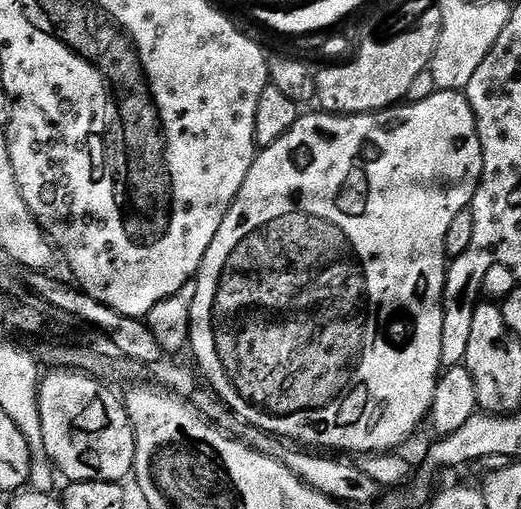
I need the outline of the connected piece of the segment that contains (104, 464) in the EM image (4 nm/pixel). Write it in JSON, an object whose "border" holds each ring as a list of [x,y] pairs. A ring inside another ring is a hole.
{"border":[[[56,369],[40,382],[38,407],[42,415],[42,439],[46,439],[46,451],[53,466],[68,481],[118,481],[132,473],[134,463],[134,431],[124,409],[123,400],[115,397],[103,384],[87,373],[70,369]]]}

